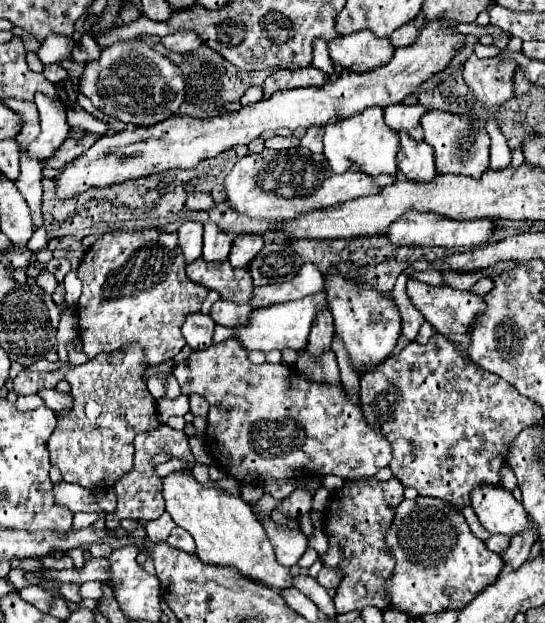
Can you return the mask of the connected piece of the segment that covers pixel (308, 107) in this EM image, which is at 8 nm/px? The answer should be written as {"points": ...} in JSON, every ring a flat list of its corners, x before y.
{"points":[[441,19,433,23,425,21,415,43,397,49,391,63,365,73,343,69,341,73,333,73,325,87,289,89,273,93,269,99,261,99,253,105,241,107,239,111,223,113,209,119,173,115,153,127,135,127,119,131,115,135,99,137,91,149,79,155,73,163,65,167,63,173,57,175,57,197,65,201,93,187,111,187,129,179,147,177,167,169,191,169,203,159,217,157,219,153,235,145,247,145,249,141,261,137,265,131,275,131,279,127,297,129,325,125,329,121,337,121,339,117,357,115,373,105,387,107,393,103,401,103,427,79,441,73,451,63,455,53,465,45,465,35,457,33,455,25,457,23,441,23]]}

